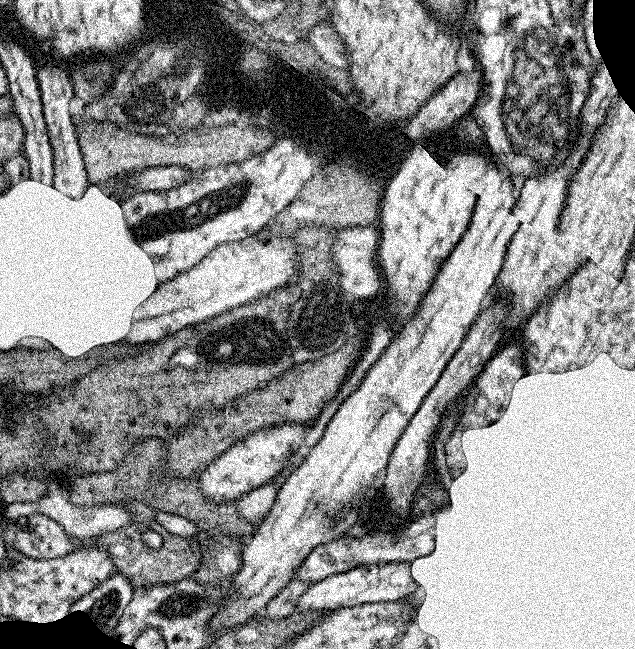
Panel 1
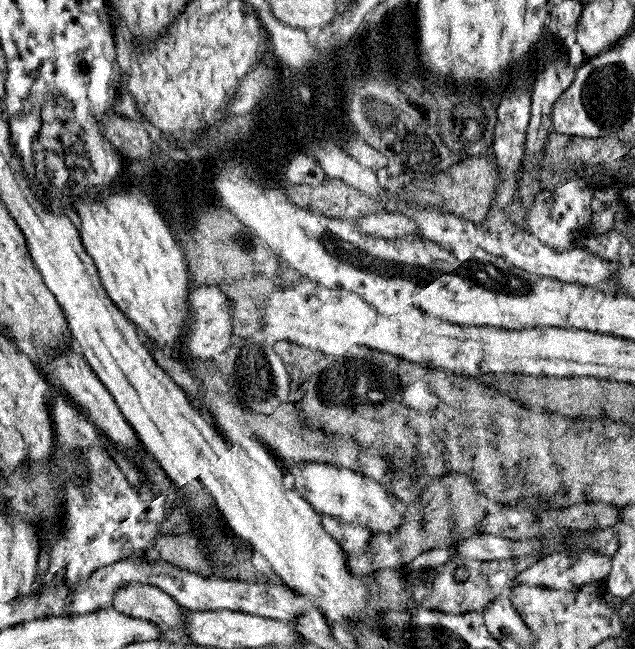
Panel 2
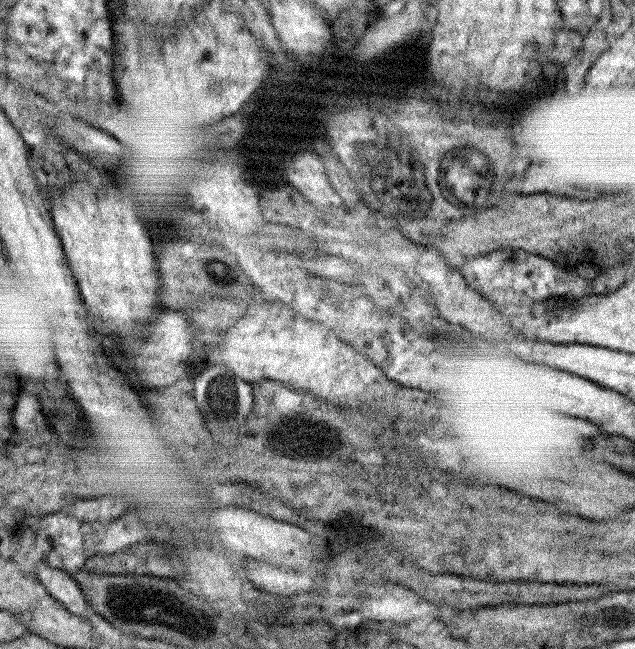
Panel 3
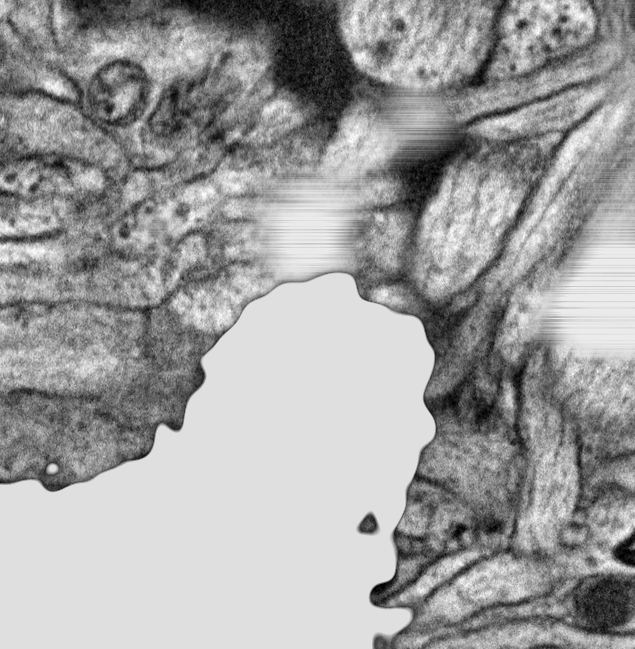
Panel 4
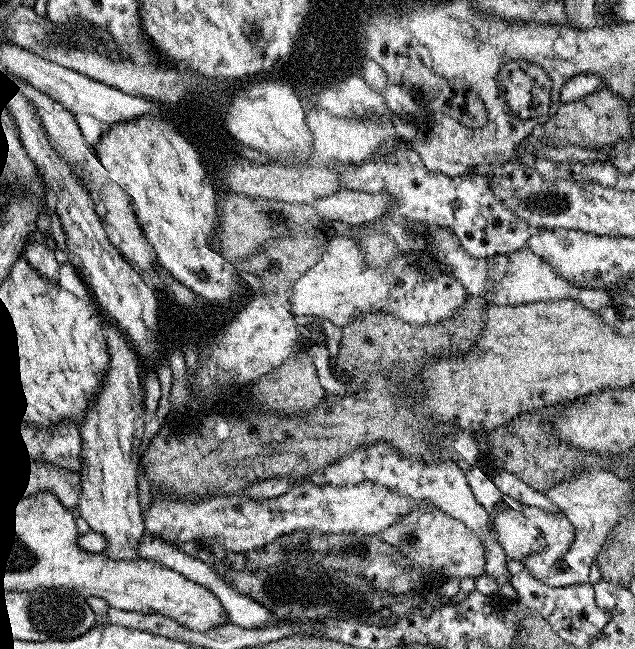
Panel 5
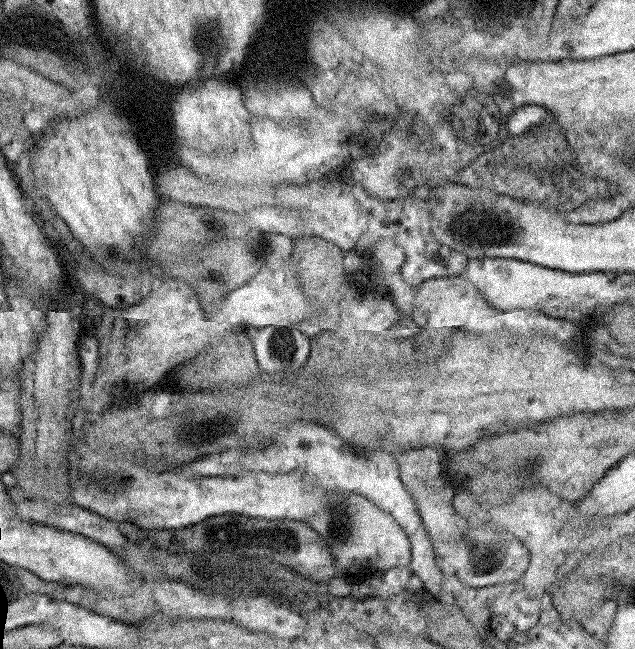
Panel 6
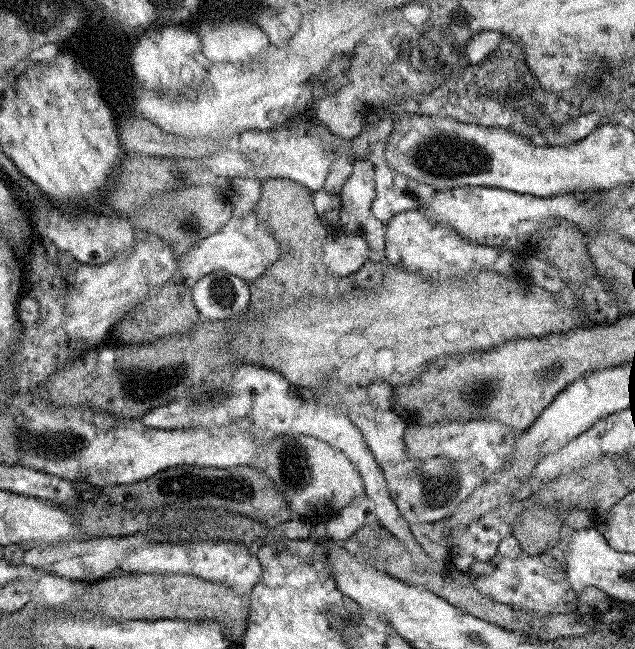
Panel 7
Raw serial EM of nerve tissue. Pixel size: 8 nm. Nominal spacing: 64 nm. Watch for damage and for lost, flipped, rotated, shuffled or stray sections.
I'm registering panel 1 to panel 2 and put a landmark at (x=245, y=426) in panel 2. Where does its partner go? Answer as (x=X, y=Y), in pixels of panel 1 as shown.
(x=334, y=367)

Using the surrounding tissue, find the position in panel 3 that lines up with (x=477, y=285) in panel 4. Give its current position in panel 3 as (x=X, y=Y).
(x=80, y=298)

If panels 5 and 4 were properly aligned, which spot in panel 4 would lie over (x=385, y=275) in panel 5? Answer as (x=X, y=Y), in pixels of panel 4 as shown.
(x=249, y=282)

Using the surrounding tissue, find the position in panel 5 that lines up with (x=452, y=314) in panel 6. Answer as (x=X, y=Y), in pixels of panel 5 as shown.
(x=517, y=287)

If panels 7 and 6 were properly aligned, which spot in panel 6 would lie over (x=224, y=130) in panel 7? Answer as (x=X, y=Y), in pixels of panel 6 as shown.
(x=260, y=184)

